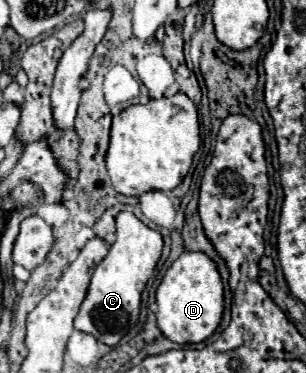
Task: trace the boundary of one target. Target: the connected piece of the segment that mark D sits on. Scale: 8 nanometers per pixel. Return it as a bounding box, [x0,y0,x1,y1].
[158,252,224,344]

